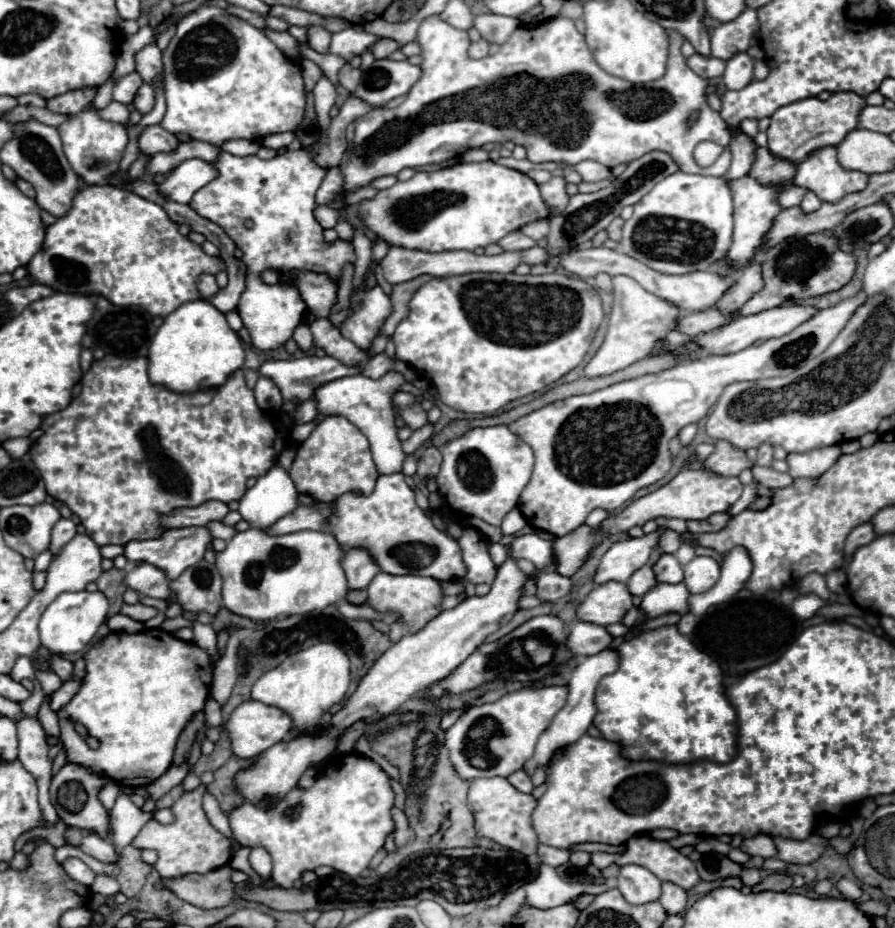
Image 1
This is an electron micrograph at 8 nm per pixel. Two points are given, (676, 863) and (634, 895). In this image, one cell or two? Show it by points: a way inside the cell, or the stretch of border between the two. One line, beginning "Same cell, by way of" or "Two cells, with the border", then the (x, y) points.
Two cells, with the border (621, 867), (626, 864), (639, 864), (644, 866), (644, 868), (648, 868), (662, 882)

